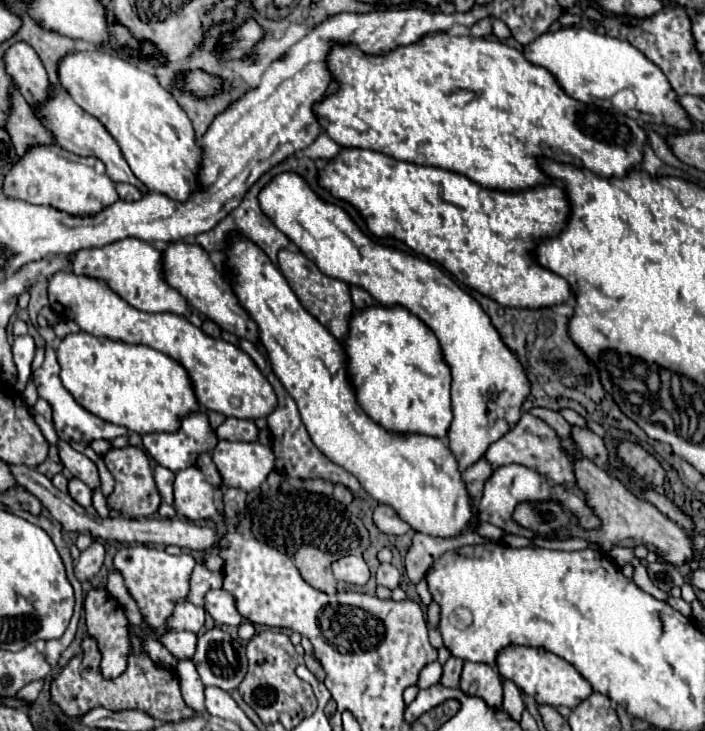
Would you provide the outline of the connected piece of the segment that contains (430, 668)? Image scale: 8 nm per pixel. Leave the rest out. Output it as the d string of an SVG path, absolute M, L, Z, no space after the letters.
M438 661L426 665L420 673L420 679L418 679L418 687L420 689L428 689L432 685L436 685L440 681L440 675L442 675L442 665Z

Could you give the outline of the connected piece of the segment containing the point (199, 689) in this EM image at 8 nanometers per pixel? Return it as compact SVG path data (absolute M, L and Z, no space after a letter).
M184 659L178 663L178 681L180 681L180 689L182 689L182 697L186 701L186 705L196 711L198 715L206 715L204 709L204 683L200 681L200 675L194 667L194 663L190 659Z

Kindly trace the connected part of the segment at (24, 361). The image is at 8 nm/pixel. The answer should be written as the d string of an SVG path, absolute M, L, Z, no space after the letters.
M30 335L16 337L14 343L12 343L12 355L14 355L16 369L18 369L14 387L22 393L26 389L26 383L28 383L30 373L32 373L30 365L32 365L32 359L34 359L34 339Z

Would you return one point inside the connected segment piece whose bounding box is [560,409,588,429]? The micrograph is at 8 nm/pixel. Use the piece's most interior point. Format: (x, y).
(572, 417)

